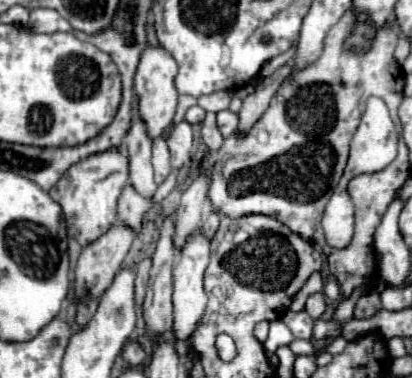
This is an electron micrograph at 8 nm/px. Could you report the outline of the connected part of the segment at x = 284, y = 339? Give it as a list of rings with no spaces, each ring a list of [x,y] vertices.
[[[273,320],[269,322],[269,338],[265,342],[265,348],[269,352],[275,352],[279,346],[285,346],[285,344],[291,344],[295,338],[293,338],[293,332],[285,326],[285,322],[281,320]]]

